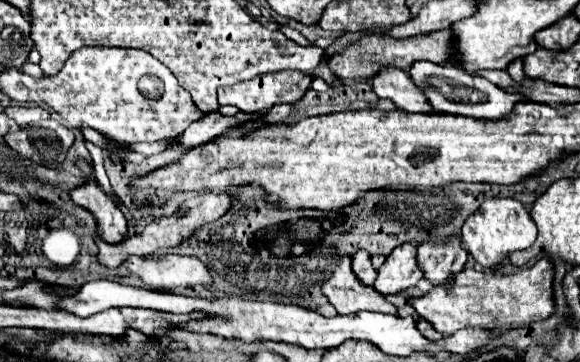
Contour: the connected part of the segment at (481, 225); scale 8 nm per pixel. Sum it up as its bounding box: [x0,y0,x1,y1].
[462,198,536,268]

